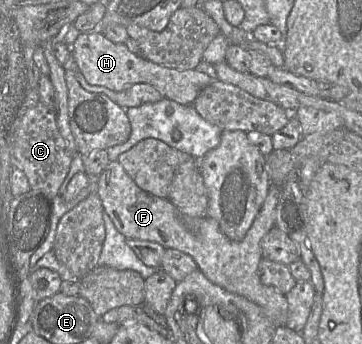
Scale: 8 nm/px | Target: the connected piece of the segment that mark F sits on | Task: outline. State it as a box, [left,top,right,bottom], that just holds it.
[97,161,288,327]

